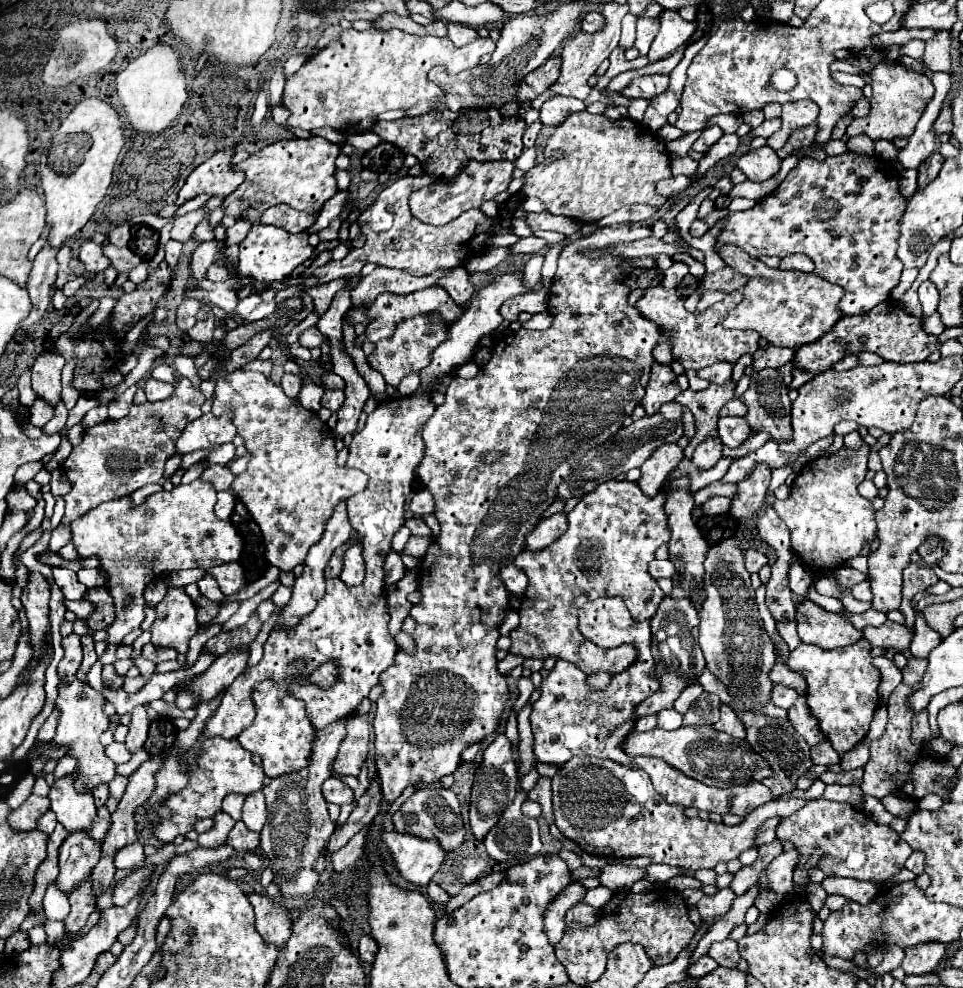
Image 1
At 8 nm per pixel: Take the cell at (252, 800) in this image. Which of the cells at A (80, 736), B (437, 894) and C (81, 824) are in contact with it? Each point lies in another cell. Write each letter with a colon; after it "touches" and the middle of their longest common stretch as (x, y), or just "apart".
A: apart
B: apart
C: apart

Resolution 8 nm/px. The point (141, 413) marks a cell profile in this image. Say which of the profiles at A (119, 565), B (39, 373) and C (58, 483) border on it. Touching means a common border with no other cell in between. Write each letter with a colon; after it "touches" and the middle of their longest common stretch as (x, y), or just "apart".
A: touches (98, 505)
B: apart
C: touches (68, 481)

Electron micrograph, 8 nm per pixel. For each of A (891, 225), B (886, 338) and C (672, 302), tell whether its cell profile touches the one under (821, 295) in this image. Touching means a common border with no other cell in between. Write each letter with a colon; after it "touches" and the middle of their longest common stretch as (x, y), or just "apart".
A: touches (835, 284)
B: touches (824, 334)
C: touches (738, 328)

